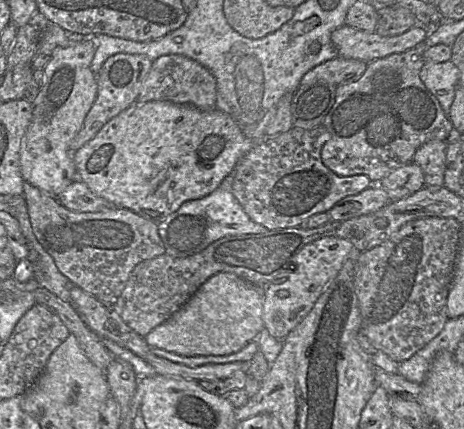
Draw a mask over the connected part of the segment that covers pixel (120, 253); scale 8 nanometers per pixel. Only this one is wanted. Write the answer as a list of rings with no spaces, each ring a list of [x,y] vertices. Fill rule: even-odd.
[[[24,181],[23,195],[33,232],[44,249],[52,256],[60,272],[73,285],[104,301],[115,301],[120,296],[132,270],[138,263],[161,256],[166,252],[157,224],[131,210],[111,207],[99,212],[72,211],[65,208],[57,197],[26,181]]]

